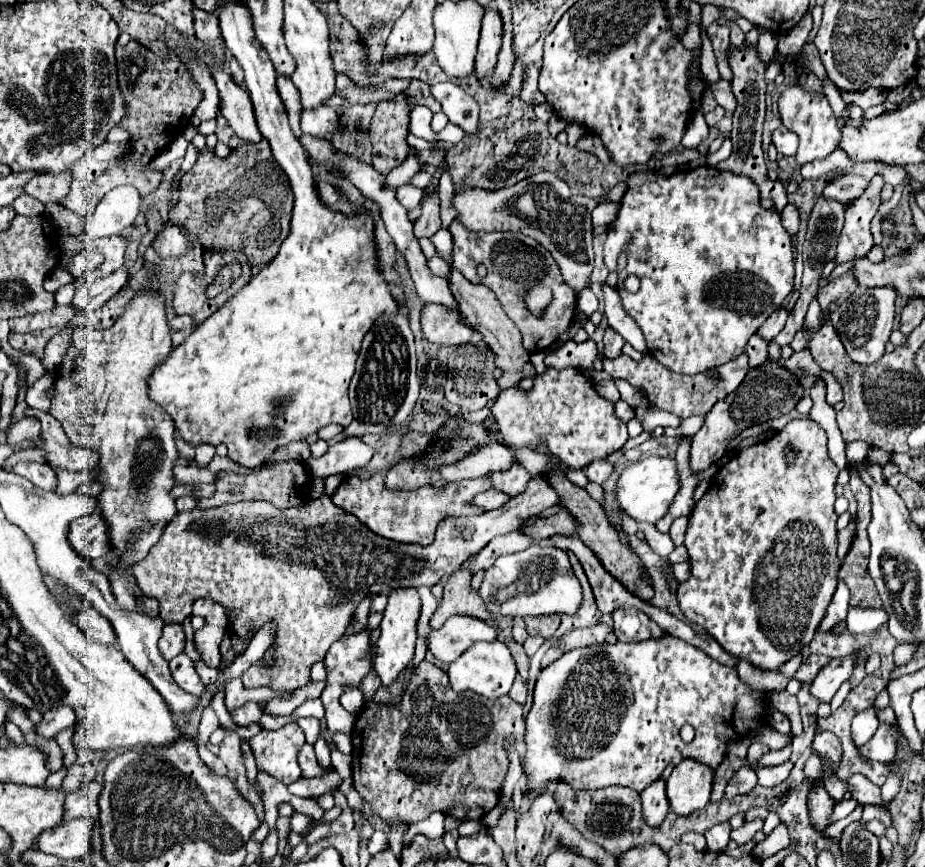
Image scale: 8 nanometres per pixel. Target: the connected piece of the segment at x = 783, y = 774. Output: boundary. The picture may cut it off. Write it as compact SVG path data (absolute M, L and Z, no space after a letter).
M785 762L781 766L773 766L773 768L755 768L757 784L761 784L761 786L777 786L789 776L791 768L793 768L791 762Z

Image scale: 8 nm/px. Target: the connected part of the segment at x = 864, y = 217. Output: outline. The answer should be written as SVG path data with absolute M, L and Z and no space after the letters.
M875 176L865 194L847 208L845 228L841 232L835 256L839 264L857 256L865 256L873 248L873 236L869 232L869 224L881 204L879 200L881 188L883 188L883 178Z

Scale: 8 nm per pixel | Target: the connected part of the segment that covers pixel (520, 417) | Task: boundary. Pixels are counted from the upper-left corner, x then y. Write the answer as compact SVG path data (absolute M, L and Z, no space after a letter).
M547 368L547 372L543 376L535 376L535 384L531 390L501 392L493 404L493 414L495 414L495 420L509 444L535 448L539 442L545 442L549 452L553 456L557 456L571 470L583 470L593 460L605 460L609 454L621 450L625 446L625 442L629 440L627 424L617 420L613 414L613 402L601 398L595 392L593 384L577 368L565 368L561 372Z

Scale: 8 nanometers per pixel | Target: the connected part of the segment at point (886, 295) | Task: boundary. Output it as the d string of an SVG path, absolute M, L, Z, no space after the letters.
M863 286L849 296L837 310L831 312L829 320L835 326L847 356L857 364L873 364L885 354L885 344L889 342L889 334L893 330L893 318L895 318L895 298L897 294L893 288L873 288L867 290Z

